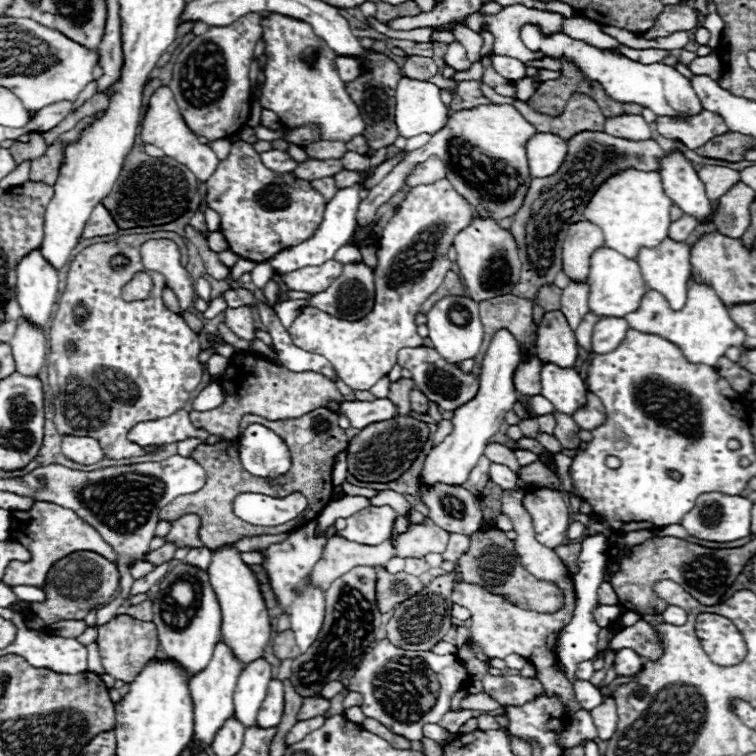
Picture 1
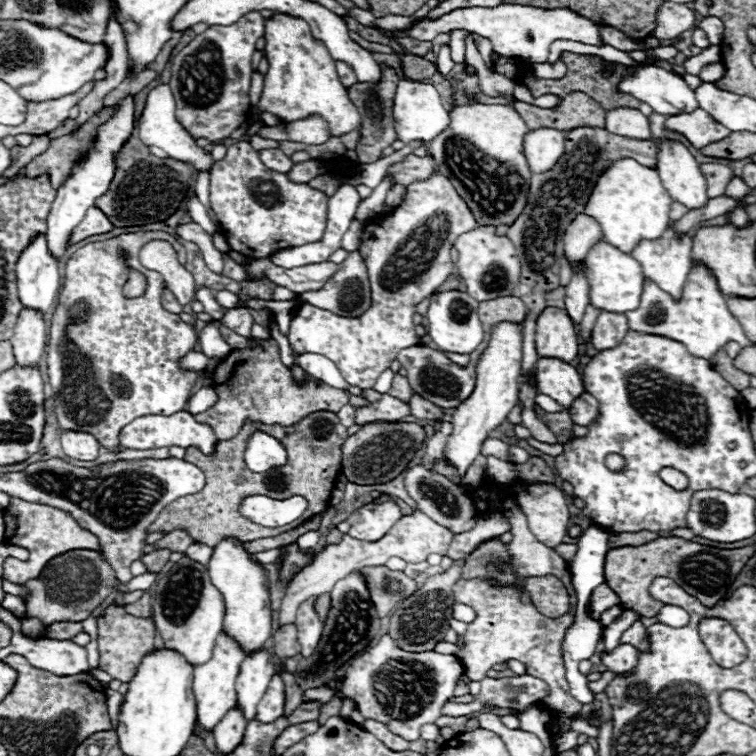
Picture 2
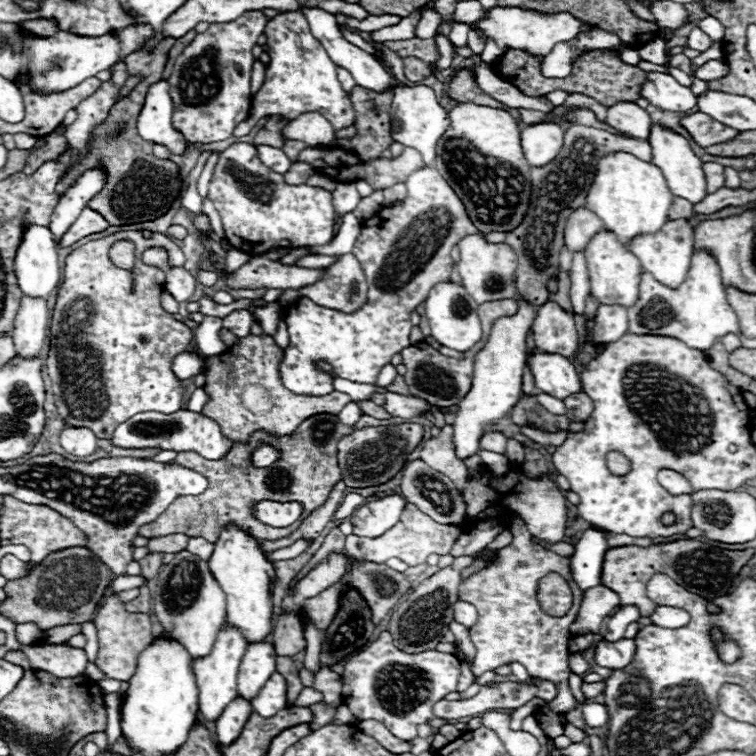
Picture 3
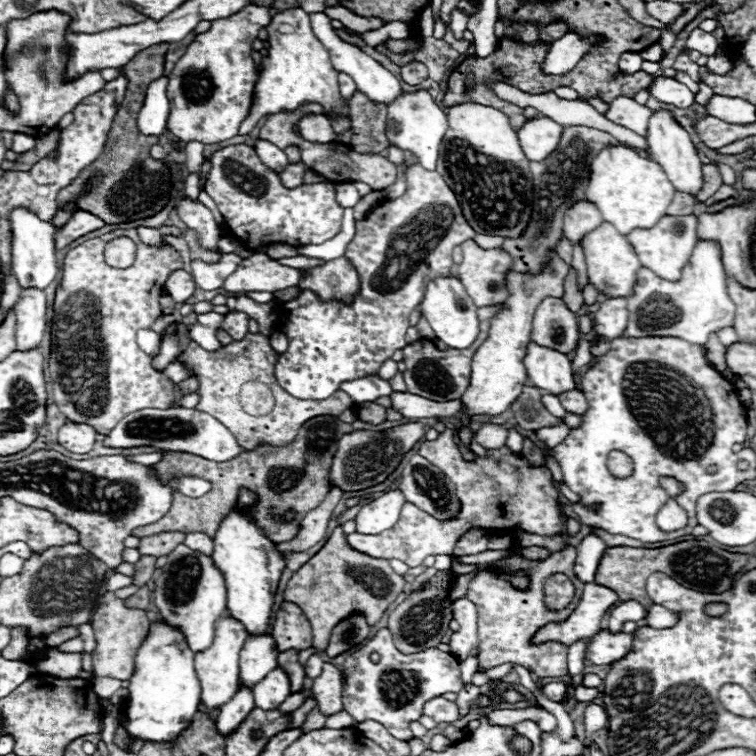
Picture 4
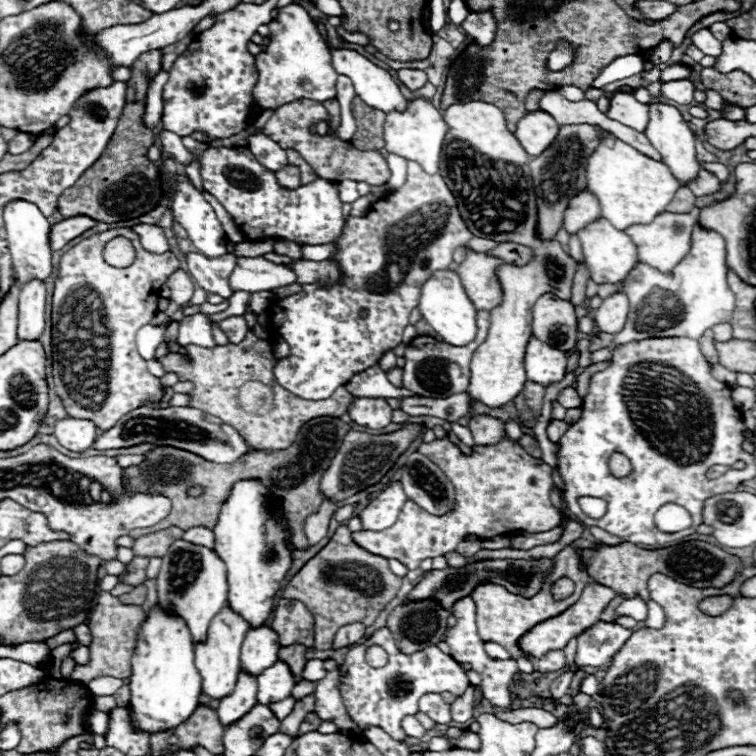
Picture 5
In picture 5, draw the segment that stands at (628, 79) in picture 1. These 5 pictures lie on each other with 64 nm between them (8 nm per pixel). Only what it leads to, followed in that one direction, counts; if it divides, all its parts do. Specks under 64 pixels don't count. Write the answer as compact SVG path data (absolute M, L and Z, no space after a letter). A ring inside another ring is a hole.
M672 80L662 84L662 94L678 106L688 106L694 102L694 88L692 80Z

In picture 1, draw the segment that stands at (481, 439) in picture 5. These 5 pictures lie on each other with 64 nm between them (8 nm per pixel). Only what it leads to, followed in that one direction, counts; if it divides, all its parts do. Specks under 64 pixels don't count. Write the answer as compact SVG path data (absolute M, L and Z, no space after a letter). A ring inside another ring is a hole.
M494 442L494 444L488 444L486 450L484 450L484 456L490 458L490 460L494 460L494 462L512 466L514 472L518 472L518 468L520 468L520 464L518 464L514 452L512 452L508 446L504 446L504 444L496 444L496 442Z

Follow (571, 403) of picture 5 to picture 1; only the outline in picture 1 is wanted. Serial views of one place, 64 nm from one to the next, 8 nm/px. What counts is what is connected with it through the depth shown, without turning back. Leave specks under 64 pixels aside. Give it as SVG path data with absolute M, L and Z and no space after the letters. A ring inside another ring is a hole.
M586 394L586 406L578 408L574 414L572 414L574 422L584 428L584 430L594 430L600 426L600 422L606 420L606 412L604 412L604 406L602 402L594 396L594 394Z

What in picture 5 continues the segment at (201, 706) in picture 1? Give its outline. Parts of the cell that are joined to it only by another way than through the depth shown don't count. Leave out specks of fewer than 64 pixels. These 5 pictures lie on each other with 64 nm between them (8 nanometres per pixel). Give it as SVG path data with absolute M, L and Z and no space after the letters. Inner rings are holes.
M226 604L210 622L206 632L206 642L196 646L196 668L202 676L202 692L212 698L224 698L236 686L238 672L240 672L240 648L248 630L248 622L236 614L230 604Z

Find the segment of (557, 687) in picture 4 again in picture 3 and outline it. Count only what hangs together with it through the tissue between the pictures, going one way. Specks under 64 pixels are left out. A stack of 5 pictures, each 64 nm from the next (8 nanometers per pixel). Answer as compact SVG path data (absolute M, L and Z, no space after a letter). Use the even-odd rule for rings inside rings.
M546 682L546 684L542 684L540 688L534 688L534 696L542 698L542 700L554 700L556 694L558 694L556 684L548 684L548 682Z

